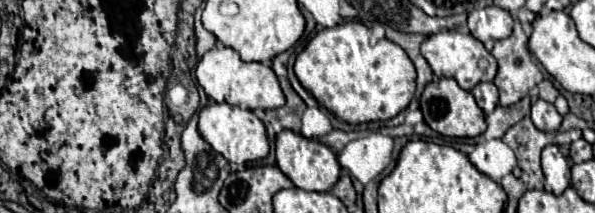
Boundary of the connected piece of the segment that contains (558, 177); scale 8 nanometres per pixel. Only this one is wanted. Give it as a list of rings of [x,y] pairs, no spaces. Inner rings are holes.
[[[547,145],[541,153],[541,167],[549,189],[555,195],[561,195],[571,183],[573,159],[569,155],[569,149],[563,145]]]

